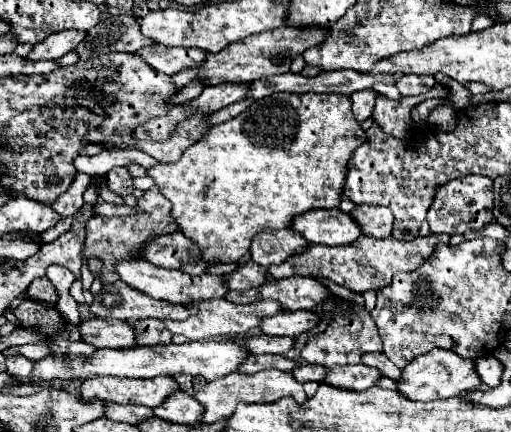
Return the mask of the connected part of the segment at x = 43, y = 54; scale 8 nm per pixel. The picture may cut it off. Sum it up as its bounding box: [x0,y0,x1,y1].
[26,31,82,61]

